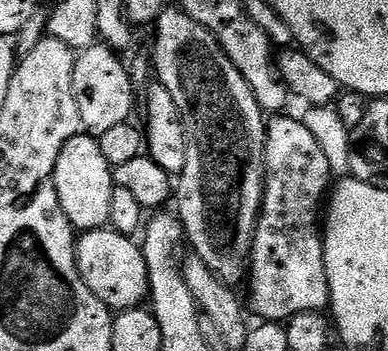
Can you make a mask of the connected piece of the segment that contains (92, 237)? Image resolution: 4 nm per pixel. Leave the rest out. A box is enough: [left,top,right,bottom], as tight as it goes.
[76,229,150,312]

